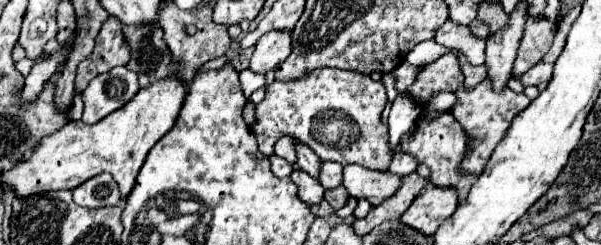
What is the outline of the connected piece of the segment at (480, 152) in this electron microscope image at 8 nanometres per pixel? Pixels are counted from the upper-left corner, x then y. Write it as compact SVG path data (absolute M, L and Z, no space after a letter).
M482 80L472 90L466 90L462 84L454 94L456 94L456 102L450 108L450 114L460 122L460 126L464 128L464 132L468 136L468 154L464 156L460 170L464 174L480 174L484 170L490 154L494 152L496 144L504 138L512 118L518 112L522 112L530 104L530 100L526 94L516 94L510 88L504 88L502 92L494 92L492 80Z

